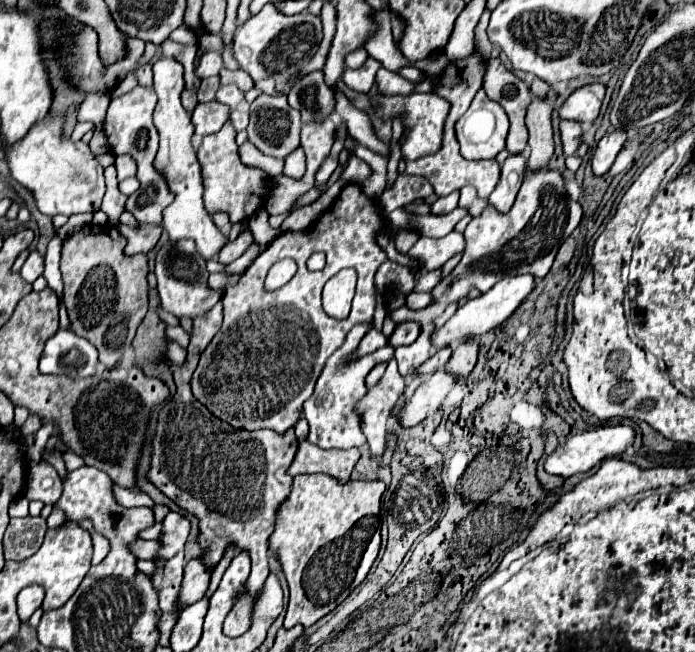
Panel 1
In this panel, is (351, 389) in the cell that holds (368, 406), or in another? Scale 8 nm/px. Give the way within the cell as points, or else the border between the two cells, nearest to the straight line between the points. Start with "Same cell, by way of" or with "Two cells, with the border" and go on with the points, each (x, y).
Two cells, with the border (366, 446), (367, 441), (365, 441), (365, 436), (360, 426), (360, 417), (355, 413), (355, 405), (360, 401), (360, 398), (365, 396), (368, 388)

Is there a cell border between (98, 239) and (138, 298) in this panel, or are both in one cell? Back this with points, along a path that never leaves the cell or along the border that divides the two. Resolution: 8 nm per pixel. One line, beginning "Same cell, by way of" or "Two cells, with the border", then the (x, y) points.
Same cell, by way of (118, 268)

